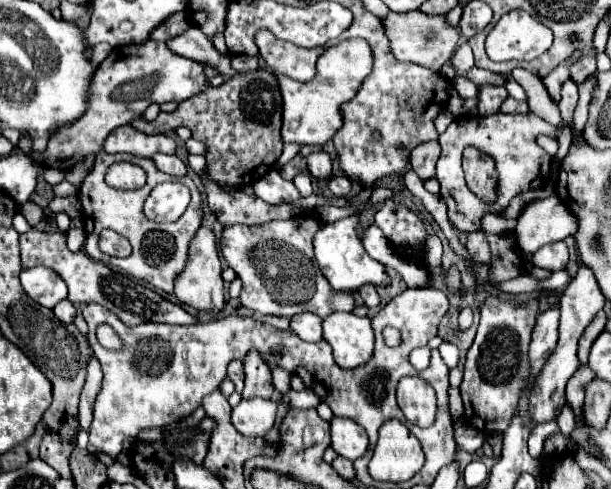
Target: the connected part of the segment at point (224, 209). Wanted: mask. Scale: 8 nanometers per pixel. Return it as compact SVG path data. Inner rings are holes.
M204 169L202 177L200 177L202 185L204 185L204 193L206 193L206 201L210 211L216 215L216 219L220 221L220 225L230 227L230 225L258 225L258 223L266 223L272 219L290 219L290 217L298 217L300 209L296 205L268 205L258 197L246 195L242 189L238 193L238 189L222 189L218 187L210 175L208 169Z

